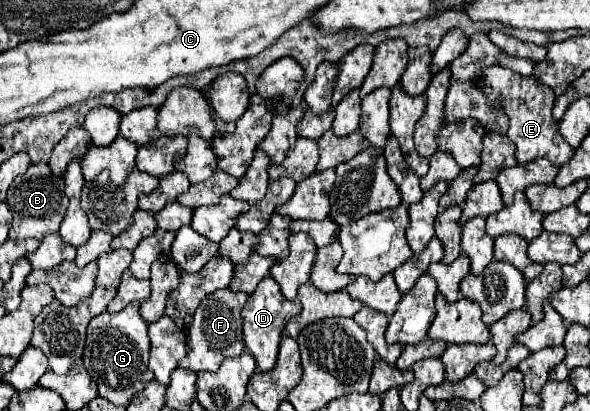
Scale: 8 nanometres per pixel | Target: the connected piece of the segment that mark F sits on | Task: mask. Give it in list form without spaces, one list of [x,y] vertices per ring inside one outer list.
[[[229,289],[215,291],[199,303],[191,327],[187,329],[187,355],[179,361],[181,369],[189,369],[193,373],[199,371],[217,371],[219,363],[227,357],[237,357],[243,353],[243,319],[241,309],[247,301],[245,293],[233,293]]]

